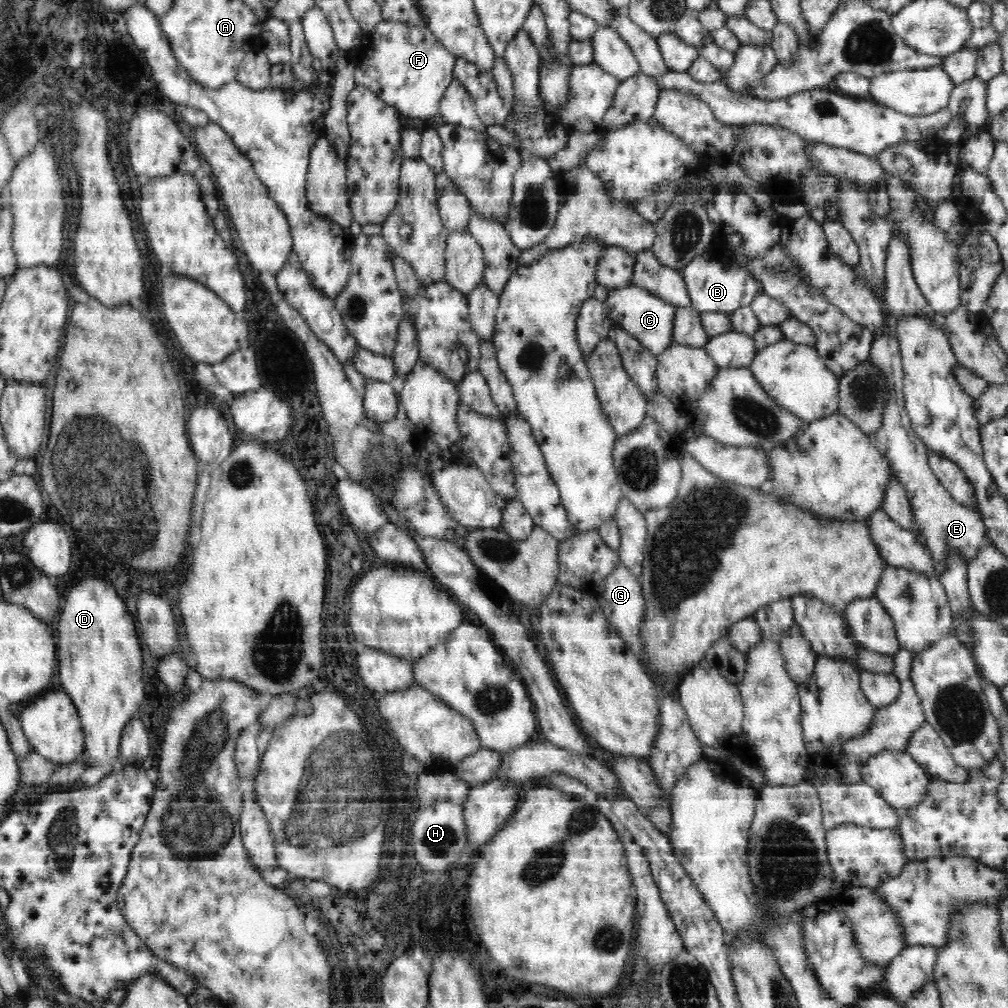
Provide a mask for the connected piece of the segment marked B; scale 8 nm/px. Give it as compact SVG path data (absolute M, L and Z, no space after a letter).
M704 253L694 261L688 263L682 270L682 277L691 307L698 313L731 313L740 308L749 306L756 295L764 294L760 281L752 277L752 273L745 272L744 268L732 260L710 253Z

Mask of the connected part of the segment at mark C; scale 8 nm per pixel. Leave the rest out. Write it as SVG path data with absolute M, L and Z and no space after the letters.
M628 284L619 289L613 289L604 302L606 317L612 326L618 325L620 329L638 339L644 348L652 354L660 354L667 346L673 343L673 322L676 307L657 298L656 295L634 284Z

